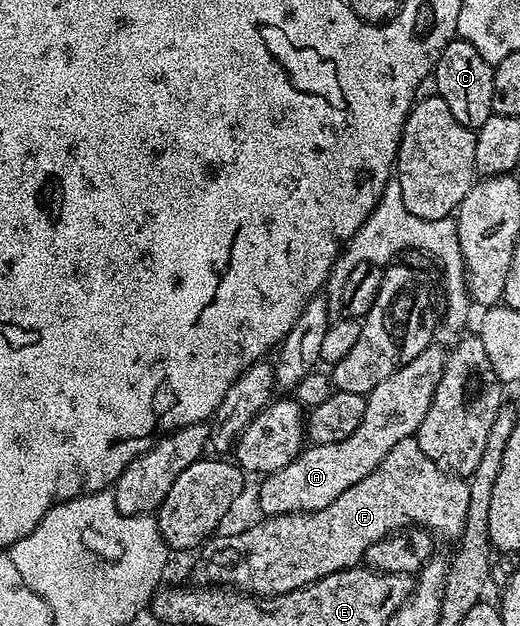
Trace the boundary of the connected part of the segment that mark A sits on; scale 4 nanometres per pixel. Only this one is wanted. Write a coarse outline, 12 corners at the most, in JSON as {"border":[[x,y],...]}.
{"border":[[448,351],[366,395],[353,436],[308,445],[257,486],[263,516],[325,508],[416,437]]}

